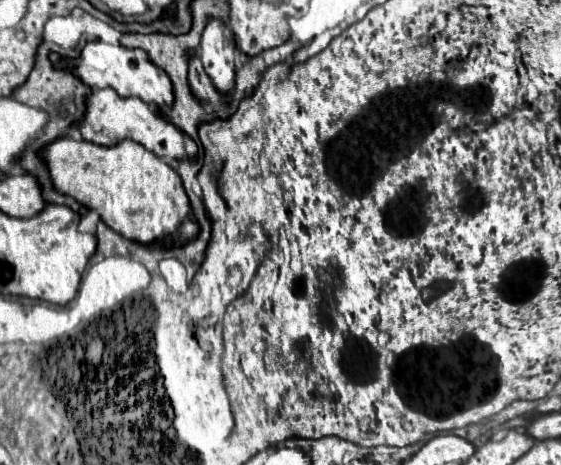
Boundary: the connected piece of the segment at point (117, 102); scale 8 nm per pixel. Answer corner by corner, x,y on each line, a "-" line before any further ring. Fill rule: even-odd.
94,89
88,95
86,103
88,103
88,113
86,113
86,119
78,125
78,129
82,131
82,137
90,143
112,147
124,139
130,139
144,145
148,151
156,153
158,157
172,157
178,161
194,161
198,157
196,141
184,131
180,131
170,121
170,117
152,111
138,97
122,99
114,89

